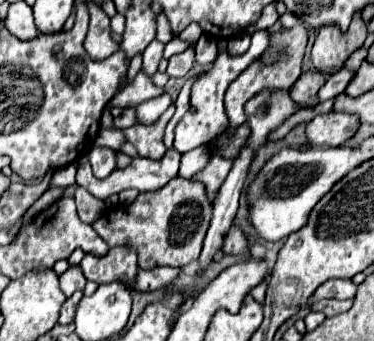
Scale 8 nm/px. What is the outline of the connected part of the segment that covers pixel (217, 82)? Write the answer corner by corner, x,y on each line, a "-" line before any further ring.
257,30
253,36
251,36
251,46
245,54
241,56
231,56
227,50
219,50
219,56
215,60
215,64
211,66
211,70
207,70
201,78
197,78
197,82
193,82
191,86
191,108
187,110
187,114
179,120
177,128
175,128
175,140
173,140
173,148
179,152
179,154
185,154
197,146
203,146
203,144
209,144
213,138
217,138
219,134
225,132
229,120
225,116
225,106
223,106
223,96
225,96
225,90
229,88
229,84
257,58
265,52
269,44
269,32
267,30

